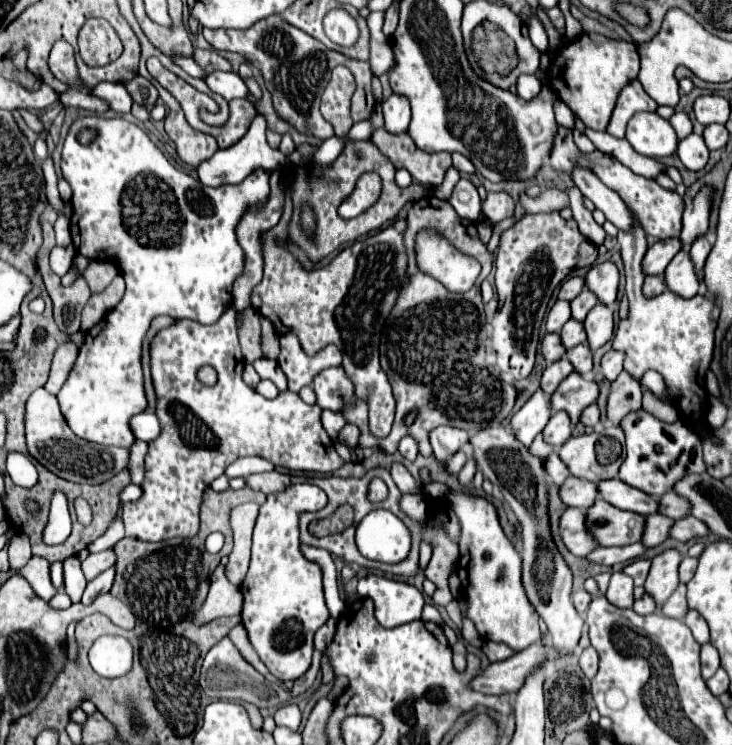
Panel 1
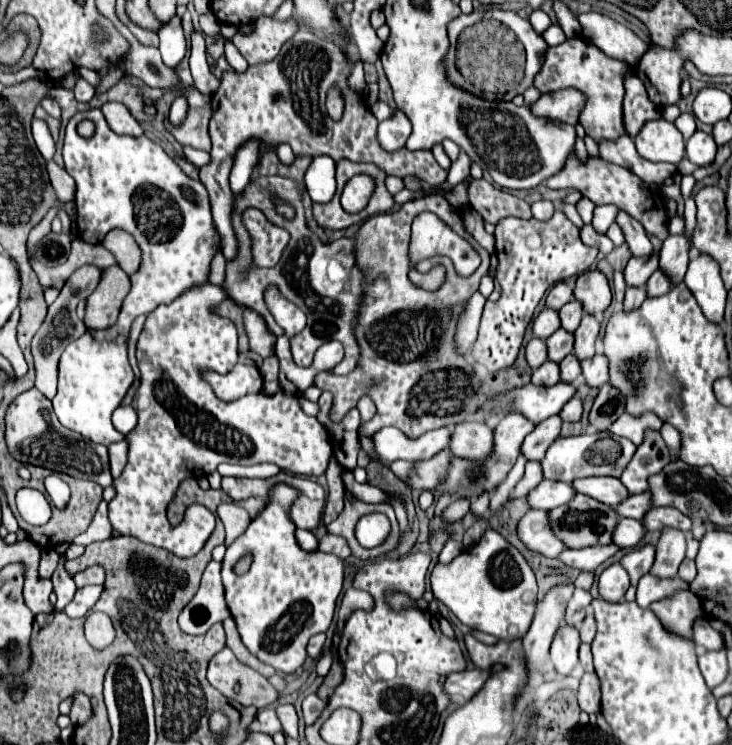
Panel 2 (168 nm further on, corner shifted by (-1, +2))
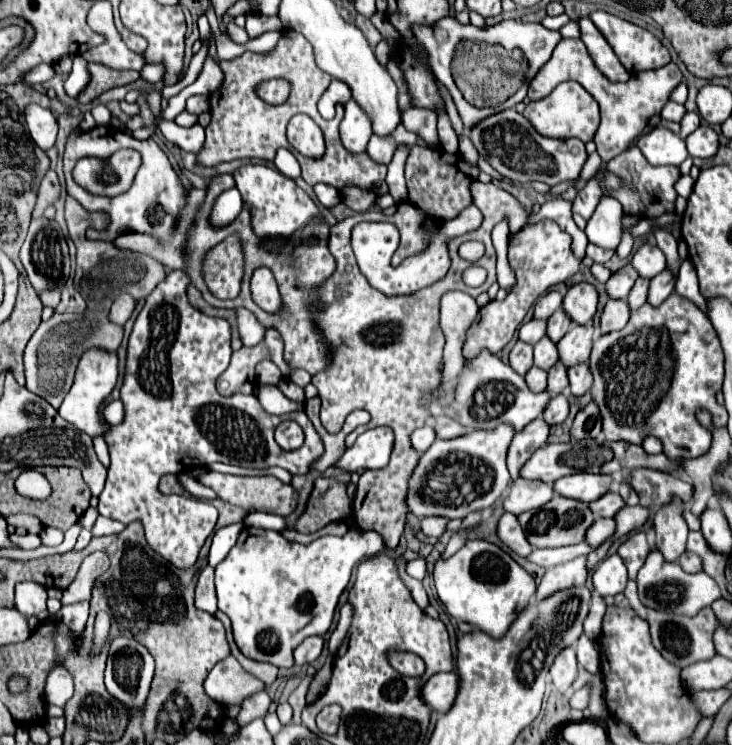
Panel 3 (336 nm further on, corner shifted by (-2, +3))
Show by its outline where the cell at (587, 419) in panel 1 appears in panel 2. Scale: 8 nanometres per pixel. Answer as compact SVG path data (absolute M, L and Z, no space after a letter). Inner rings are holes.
M573 396L563 408L561 408L561 412L559 412L559 418L563 420L563 422L579 422L579 418L581 418L581 414L583 414L583 406L581 406L581 398L579 396Z

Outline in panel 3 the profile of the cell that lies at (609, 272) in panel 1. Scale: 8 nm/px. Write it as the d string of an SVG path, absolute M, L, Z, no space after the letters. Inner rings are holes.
M576 283L568 289L564 297L564 311L578 325L592 323L598 309L598 291L590 283Z

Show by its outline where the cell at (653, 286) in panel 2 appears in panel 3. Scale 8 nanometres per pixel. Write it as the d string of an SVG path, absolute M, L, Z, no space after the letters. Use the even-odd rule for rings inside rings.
M638 279L636 281L636 285L634 285L634 289L630 291L630 295L628 295L628 305L630 305L630 309L632 311L636 311L638 307L642 307L644 303L646 303L646 291L648 291L648 287L650 287L650 279Z

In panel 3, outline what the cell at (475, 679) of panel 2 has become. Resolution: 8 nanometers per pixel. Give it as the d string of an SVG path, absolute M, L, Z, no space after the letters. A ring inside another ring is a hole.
M436 673L422 687L422 699L436 711L446 713L458 695L458 673Z

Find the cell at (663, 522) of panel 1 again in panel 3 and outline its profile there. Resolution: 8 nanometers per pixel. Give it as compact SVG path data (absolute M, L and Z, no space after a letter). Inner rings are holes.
M598 519L586 533L586 541L592 547L600 547L606 539L610 539L610 535L614 535L614 519Z

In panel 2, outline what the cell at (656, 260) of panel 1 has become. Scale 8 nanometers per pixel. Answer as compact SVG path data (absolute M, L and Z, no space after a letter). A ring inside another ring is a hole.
M657 252L653 254L653 260L637 260L635 256L627 262L623 276L627 286L635 286L635 288L643 288L645 280L657 270Z

